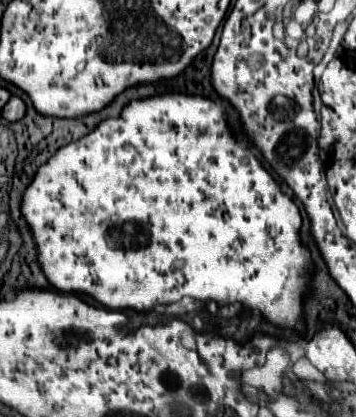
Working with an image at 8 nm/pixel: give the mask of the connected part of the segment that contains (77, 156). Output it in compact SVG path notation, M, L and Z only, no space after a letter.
M161 95L145 101L133 101L121 111L119 119L101 121L93 133L89 133L87 137L75 143L65 145L63 151L57 151L57 157L53 157L37 171L33 183L23 193L21 213L25 215L27 223L33 227L33 235L41 253L39 263L45 271L45 277L59 291L87 293L111 309L137 309L137 311L147 311L161 303L173 303L185 295L201 301L213 299L219 305L243 303L249 309L259 309L271 323L279 327L295 327L303 331L301 297L307 291L311 281L309 277L311 257L309 257L309 251L299 241L299 227L301 227L299 209L289 197L281 193L279 185L263 169L255 153L251 153L247 147L239 145L233 139L223 111L205 97Z

